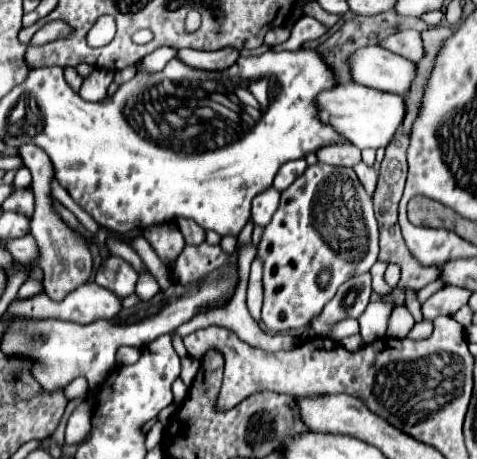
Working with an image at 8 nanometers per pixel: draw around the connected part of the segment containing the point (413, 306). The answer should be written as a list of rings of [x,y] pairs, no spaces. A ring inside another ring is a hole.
[[[408,289],[406,291],[406,307],[413,315],[415,322],[423,321],[423,316],[421,315],[421,304],[417,299],[417,292],[415,290]]]

